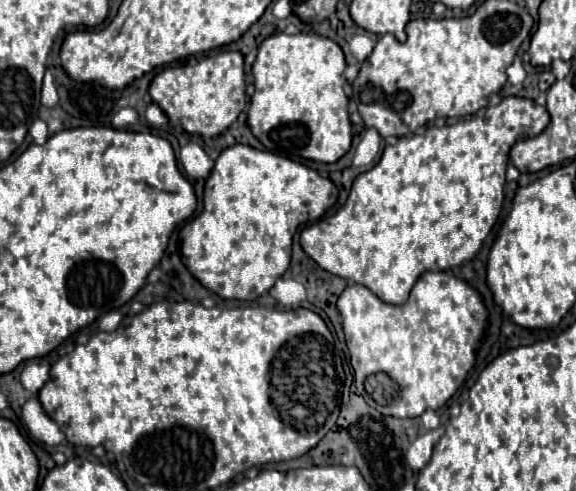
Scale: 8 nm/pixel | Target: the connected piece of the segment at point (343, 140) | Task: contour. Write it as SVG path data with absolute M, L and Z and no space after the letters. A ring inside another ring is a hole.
M300 32L298 35L274 33L266 37L260 47L256 61L252 65L254 75L254 95L250 97L248 127L256 139L272 153L284 157L314 159L320 163L338 161L352 145L350 117L348 117L348 97L344 95L344 53L342 49L326 37L316 33Z

